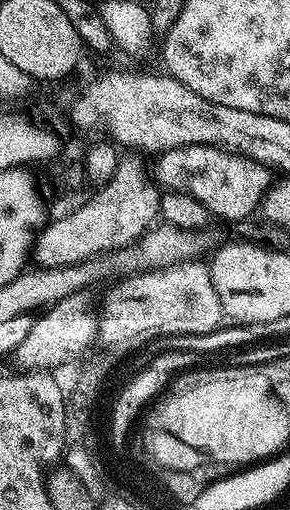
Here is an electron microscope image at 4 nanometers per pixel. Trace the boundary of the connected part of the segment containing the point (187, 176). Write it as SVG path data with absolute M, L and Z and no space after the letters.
M193 144L173 148L158 155L156 162L159 163L153 166L153 170L164 187L167 185L167 188L176 188L178 191L192 194L207 209L208 215L215 217L216 214L229 222L247 218L254 210L256 212L264 194L273 185L272 171L268 167L222 146Z

